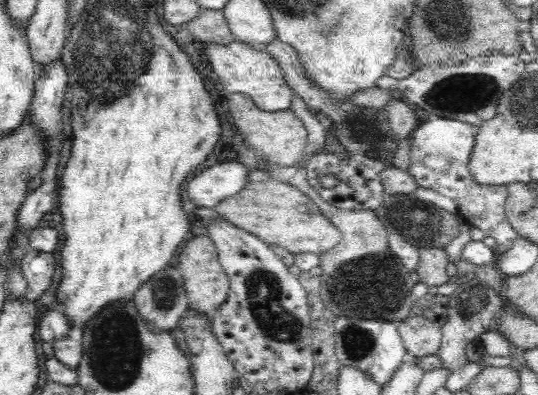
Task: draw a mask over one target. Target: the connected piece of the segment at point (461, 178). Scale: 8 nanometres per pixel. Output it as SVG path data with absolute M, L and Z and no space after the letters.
M445 117L429 118L410 136L410 164L407 173L418 187L436 191L456 204L458 212L472 227L480 228L484 236L494 238L494 251L508 250L517 239L507 223L504 209L506 188L476 185L466 170L466 161L478 129L472 124Z

